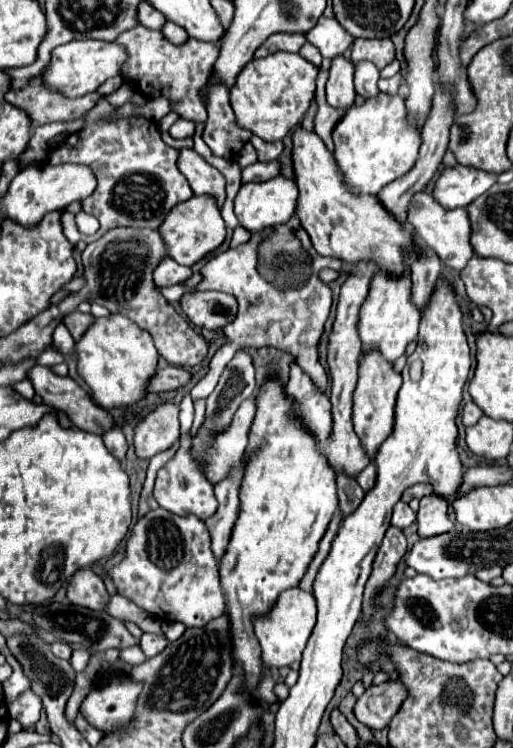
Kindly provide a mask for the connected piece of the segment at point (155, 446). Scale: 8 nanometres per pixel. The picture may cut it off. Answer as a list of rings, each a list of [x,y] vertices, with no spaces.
[[[164,401],[150,409],[134,425],[134,451],[138,459],[152,459],[156,453],[168,451],[180,435],[180,407]]]

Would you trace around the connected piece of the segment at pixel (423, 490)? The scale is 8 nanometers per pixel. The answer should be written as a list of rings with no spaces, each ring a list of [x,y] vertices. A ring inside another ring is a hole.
[[[418,483],[418,485],[412,485],[412,487],[408,487],[408,489],[404,491],[402,501],[404,501],[404,503],[410,503],[410,499],[414,499],[414,497],[422,499],[422,497],[430,495],[432,491],[434,491],[434,489],[432,489],[432,487],[428,487],[428,483]]]

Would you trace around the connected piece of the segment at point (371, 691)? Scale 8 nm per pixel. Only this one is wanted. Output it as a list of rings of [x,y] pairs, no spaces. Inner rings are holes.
[[[398,679],[368,687],[364,695],[356,701],[354,715],[370,731],[380,731],[398,713],[402,701],[406,699],[404,693],[406,689]]]

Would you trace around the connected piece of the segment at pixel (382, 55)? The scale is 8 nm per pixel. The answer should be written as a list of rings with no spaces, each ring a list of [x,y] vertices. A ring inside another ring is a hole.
[[[356,39],[350,59],[352,63],[372,61],[378,69],[384,69],[394,61],[394,45],[390,39]]]

